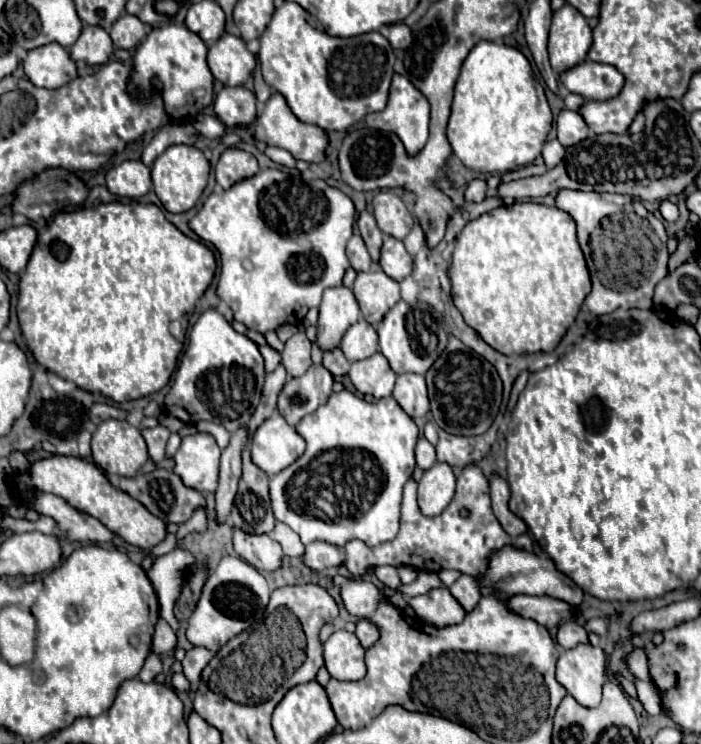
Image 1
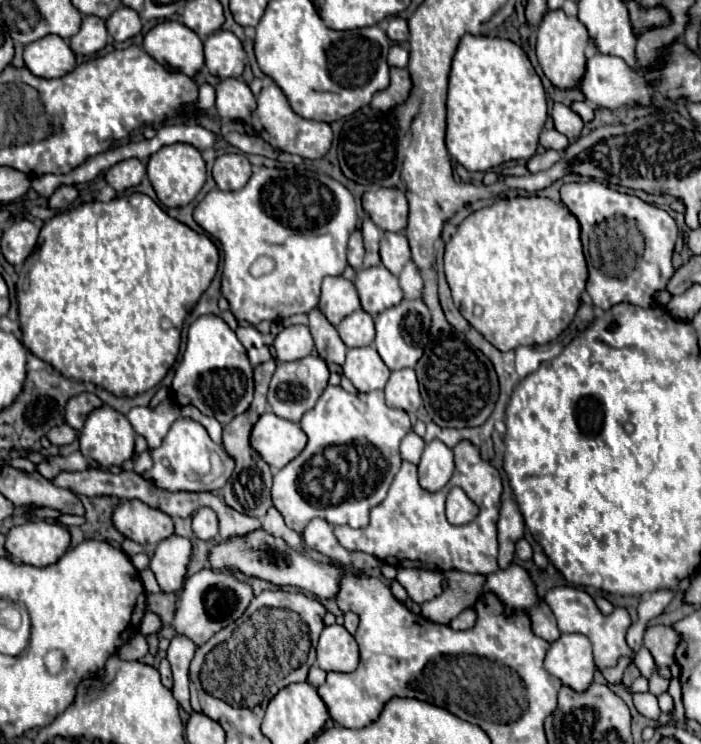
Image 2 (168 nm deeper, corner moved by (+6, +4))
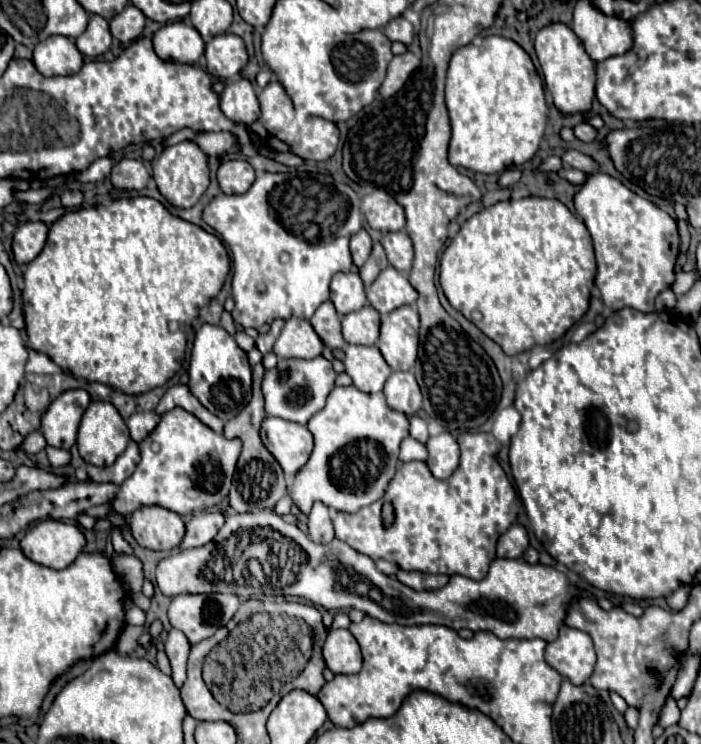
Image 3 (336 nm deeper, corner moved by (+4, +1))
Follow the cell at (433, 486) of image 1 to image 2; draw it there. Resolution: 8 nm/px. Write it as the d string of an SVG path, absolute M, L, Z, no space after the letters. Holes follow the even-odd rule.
M431 440L419 462L419 482L425 490L437 492L449 482L453 468L453 450L441 440Z

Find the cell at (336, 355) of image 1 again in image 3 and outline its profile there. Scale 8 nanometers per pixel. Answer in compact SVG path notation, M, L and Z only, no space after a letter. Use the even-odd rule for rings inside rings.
M325 301L315 311L315 315L311 317L311 325L313 325L315 333L321 337L321 341L325 343L325 347L329 347L329 349L345 347L345 339L341 335L341 319L331 301Z

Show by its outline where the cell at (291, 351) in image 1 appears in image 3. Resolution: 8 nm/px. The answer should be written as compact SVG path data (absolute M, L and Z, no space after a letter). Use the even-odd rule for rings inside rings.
M287 319L273 347L273 353L283 359L285 357L313 359L313 357L319 357L321 351L323 351L323 341L313 331L307 319Z

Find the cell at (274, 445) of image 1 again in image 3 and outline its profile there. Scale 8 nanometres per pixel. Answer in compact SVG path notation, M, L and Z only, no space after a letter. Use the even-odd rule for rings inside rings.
M265 417L261 425L261 441L279 461L287 477L293 477L295 471L307 463L313 451L313 435L309 429L279 417Z

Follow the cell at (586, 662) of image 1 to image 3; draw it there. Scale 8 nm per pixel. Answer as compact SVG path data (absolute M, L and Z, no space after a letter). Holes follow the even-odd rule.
M563 625L559 637L547 643L545 661L573 685L583 685L595 667L595 649L587 633Z

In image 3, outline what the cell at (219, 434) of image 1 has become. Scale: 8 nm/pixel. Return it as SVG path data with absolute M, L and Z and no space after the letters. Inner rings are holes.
M177 385L177 387L171 387L167 389L167 393L161 397L159 405L155 407L157 413L167 413L175 407L181 407L185 411L189 411L191 415L195 415L201 423L205 423L209 429L213 429L215 433L223 433L223 421L219 417L215 417L213 413L209 413L187 389L187 385Z

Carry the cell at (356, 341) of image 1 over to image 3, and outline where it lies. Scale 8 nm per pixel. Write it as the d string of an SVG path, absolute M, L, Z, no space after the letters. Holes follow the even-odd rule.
M365 305L343 317L343 339L351 345L375 345L379 339L379 313Z

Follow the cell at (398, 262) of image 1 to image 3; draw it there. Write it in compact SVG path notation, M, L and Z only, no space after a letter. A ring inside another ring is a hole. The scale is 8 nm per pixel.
M405 231L385 233L383 239L381 239L381 245L385 247L389 265L393 265L401 273L409 273L411 271L413 245L411 245L411 239L409 239L409 235Z

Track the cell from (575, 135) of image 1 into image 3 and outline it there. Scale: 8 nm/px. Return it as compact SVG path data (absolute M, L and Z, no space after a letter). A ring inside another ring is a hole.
M579 123L573 127L573 131L575 131L575 137L581 141L593 141L597 135L597 131L589 123Z

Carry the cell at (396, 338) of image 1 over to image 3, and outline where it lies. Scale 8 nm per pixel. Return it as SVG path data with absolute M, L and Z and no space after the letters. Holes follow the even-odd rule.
M403 305L387 315L381 315L381 337L377 347L393 371L409 371L415 365L419 349L419 313L413 305Z

